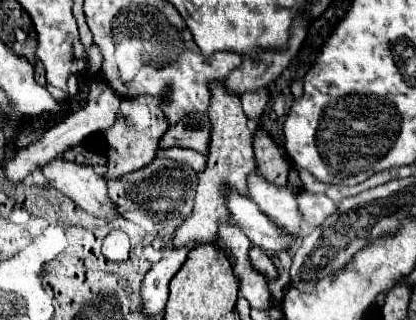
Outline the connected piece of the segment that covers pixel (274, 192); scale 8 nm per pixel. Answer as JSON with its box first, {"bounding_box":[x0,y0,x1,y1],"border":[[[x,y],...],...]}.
{"bounding_box":[249,170,301,234],"border":[[[257,170],[249,174],[249,198],[271,216],[285,232],[299,234],[301,216],[297,212],[297,200],[285,186],[267,182]]]}

